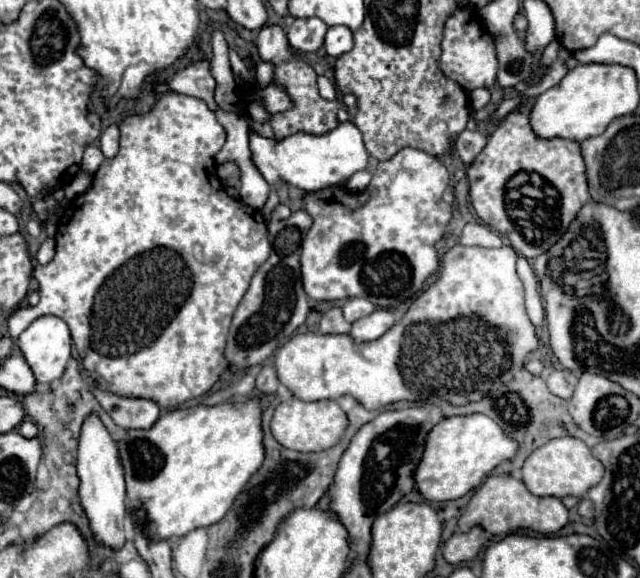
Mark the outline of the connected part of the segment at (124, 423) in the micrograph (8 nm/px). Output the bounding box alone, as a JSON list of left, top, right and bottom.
[92,388,160,430]

